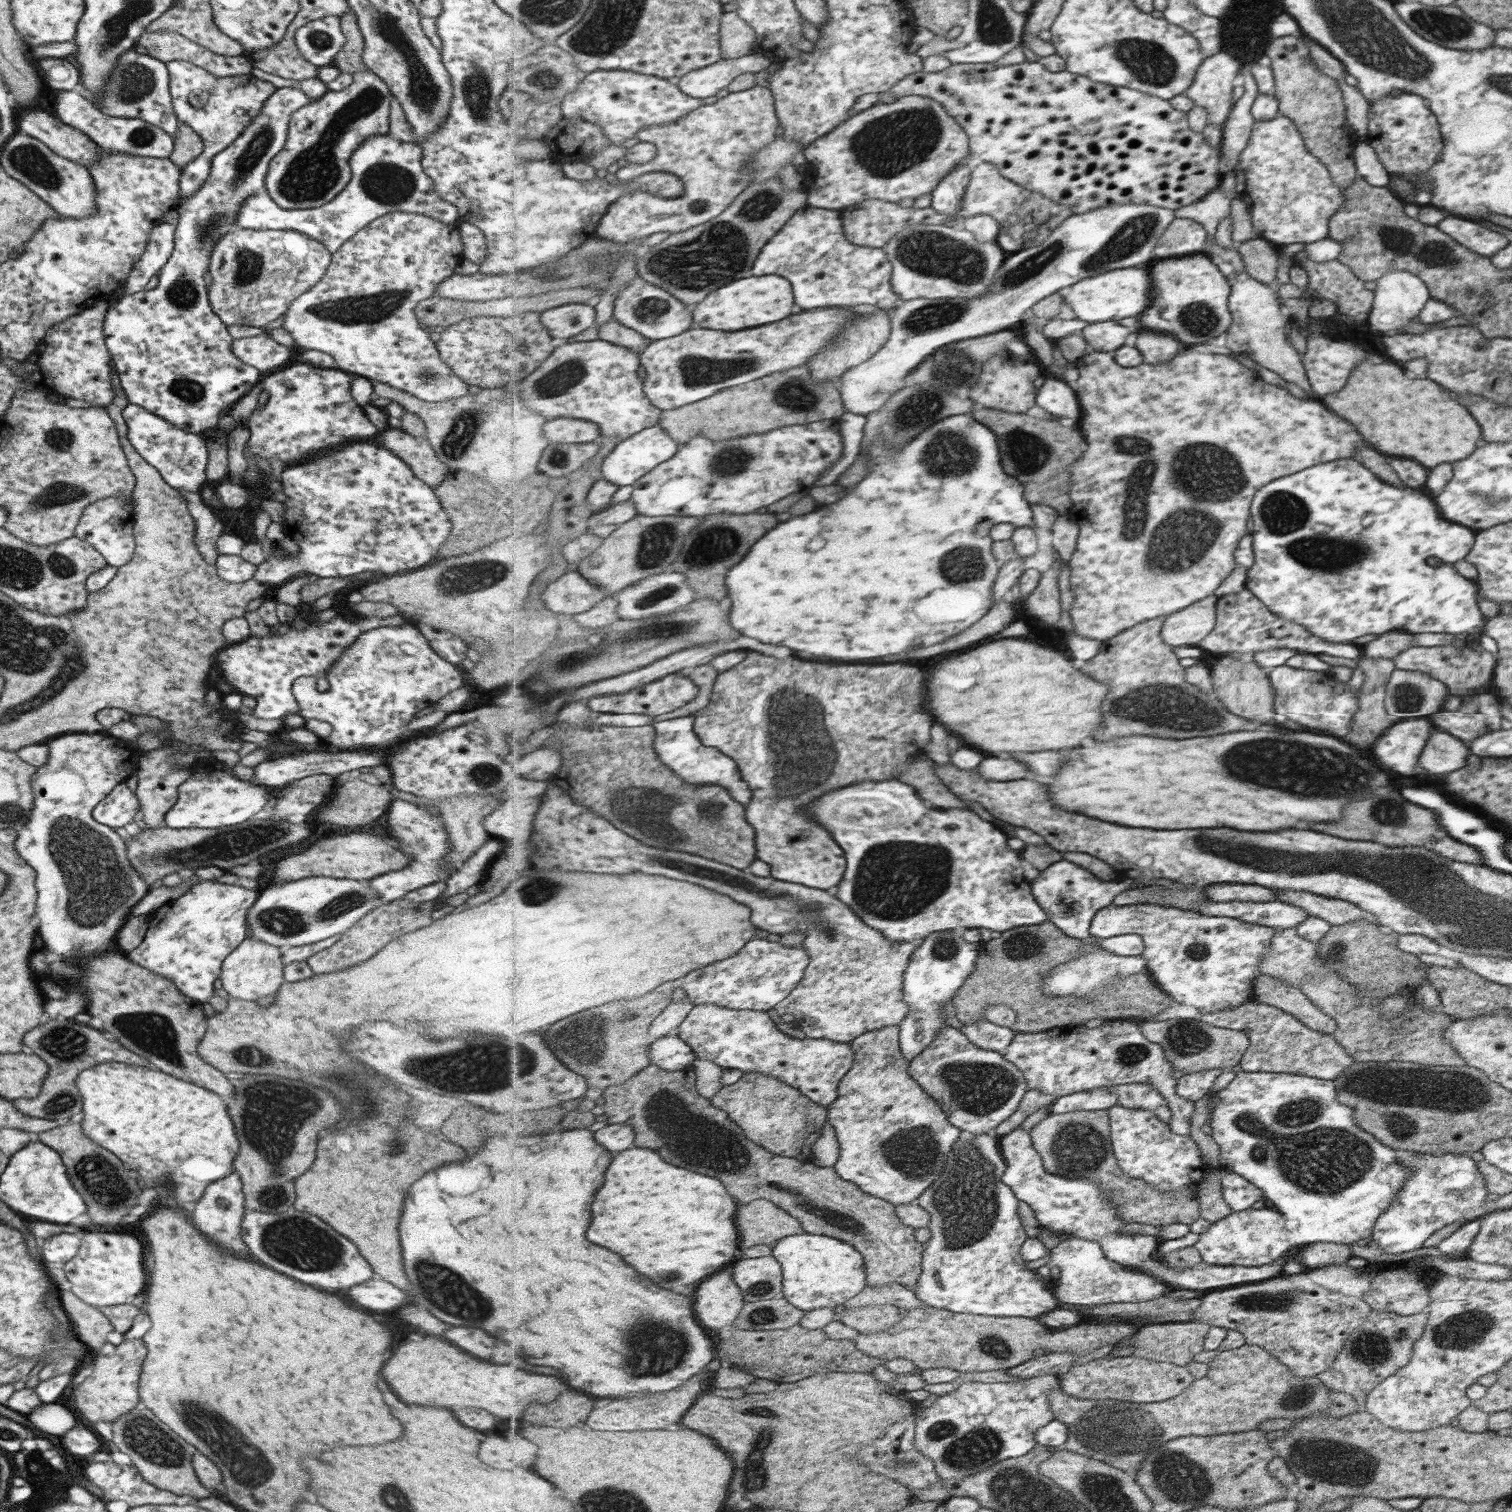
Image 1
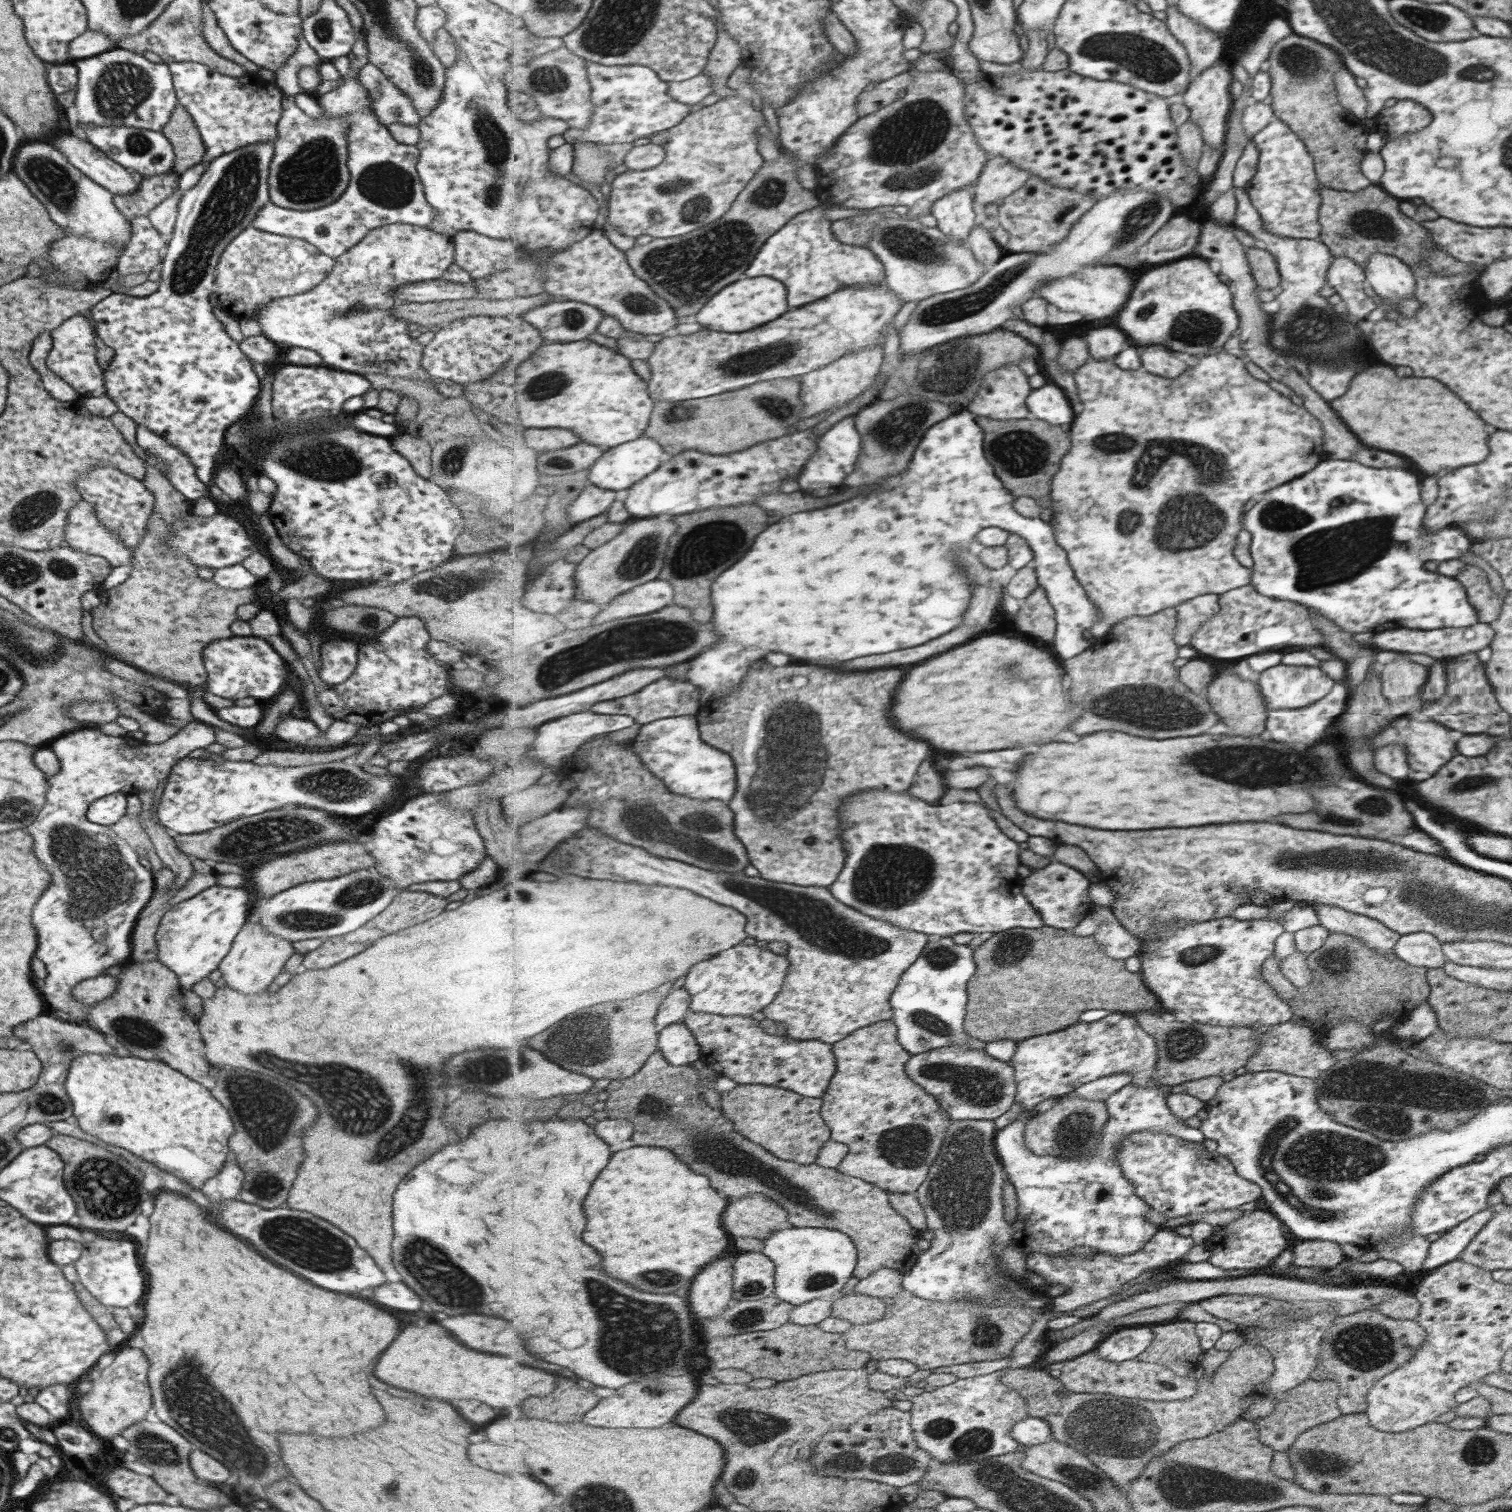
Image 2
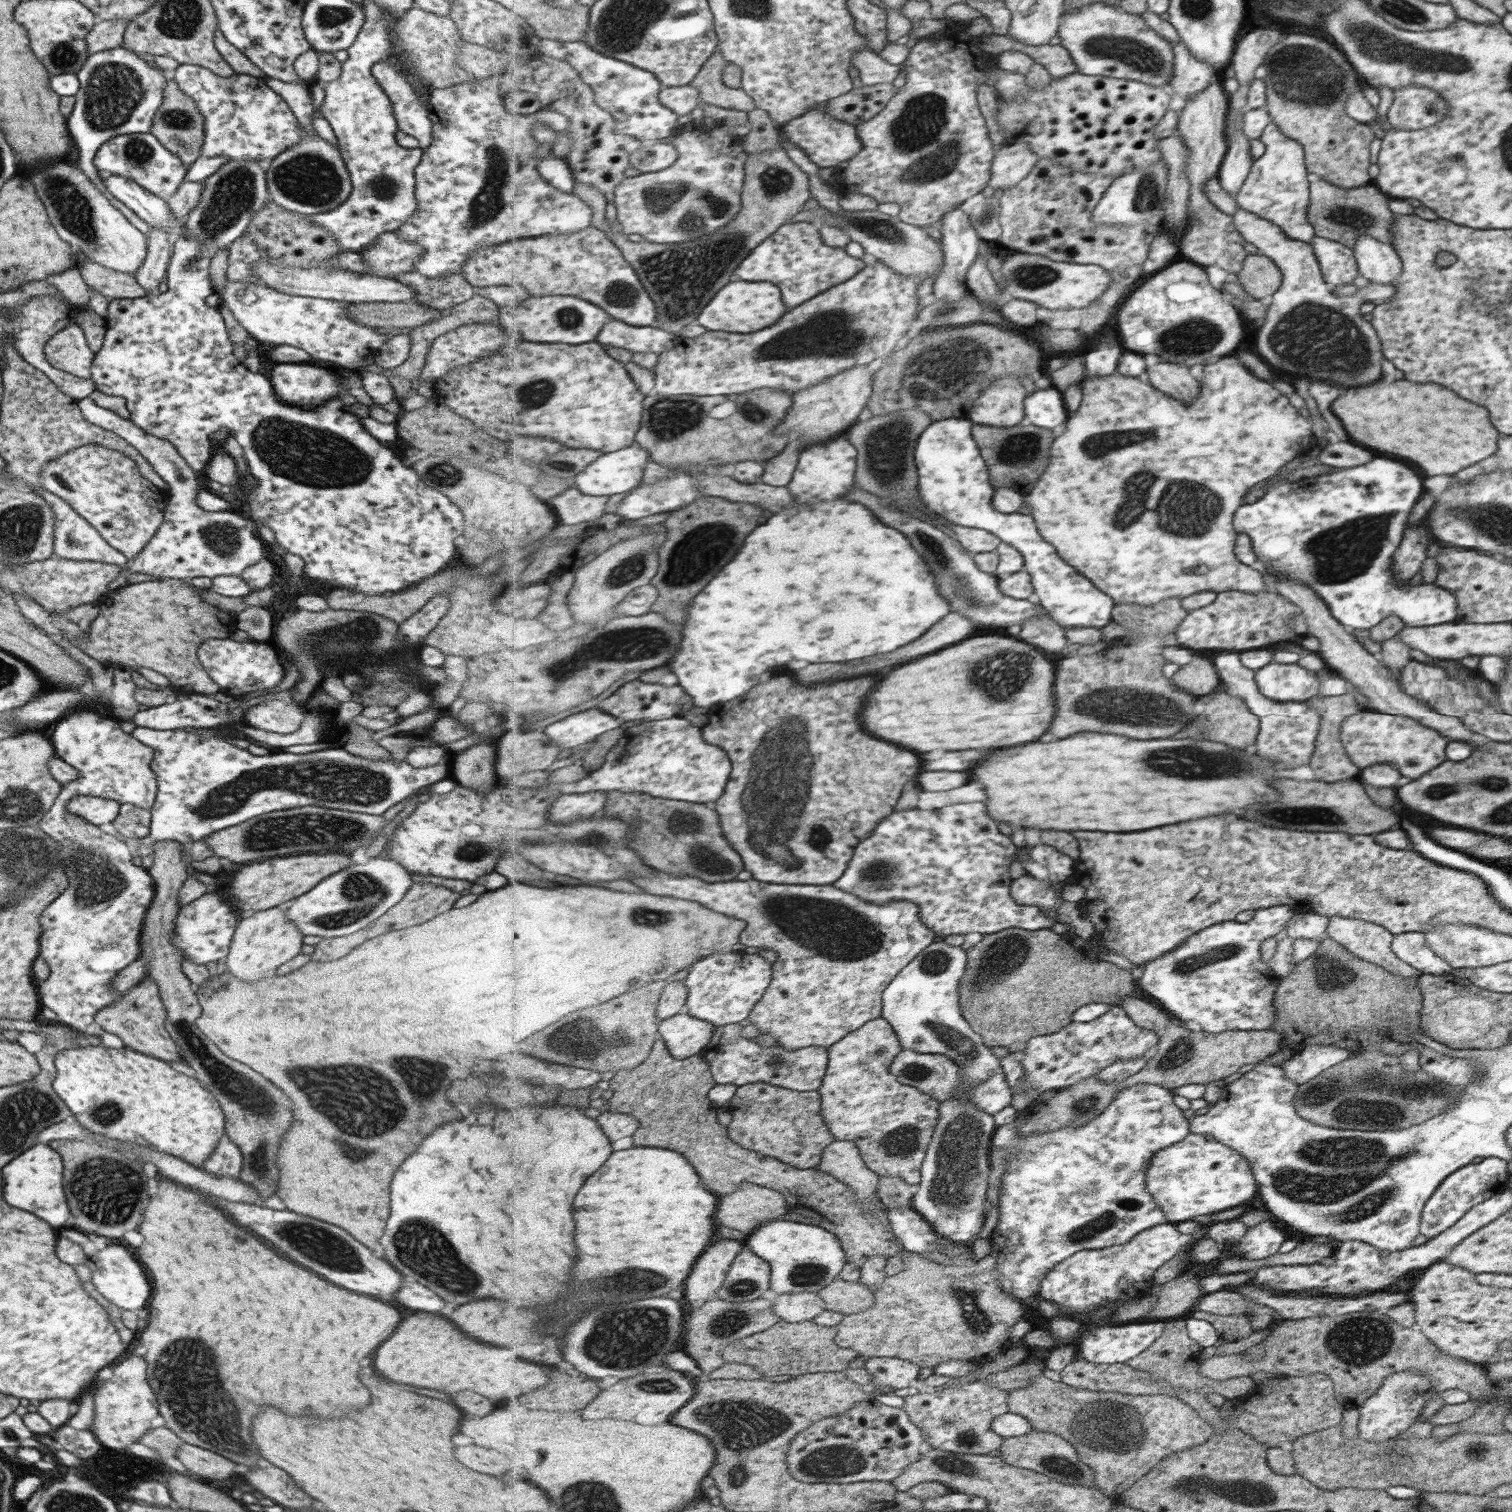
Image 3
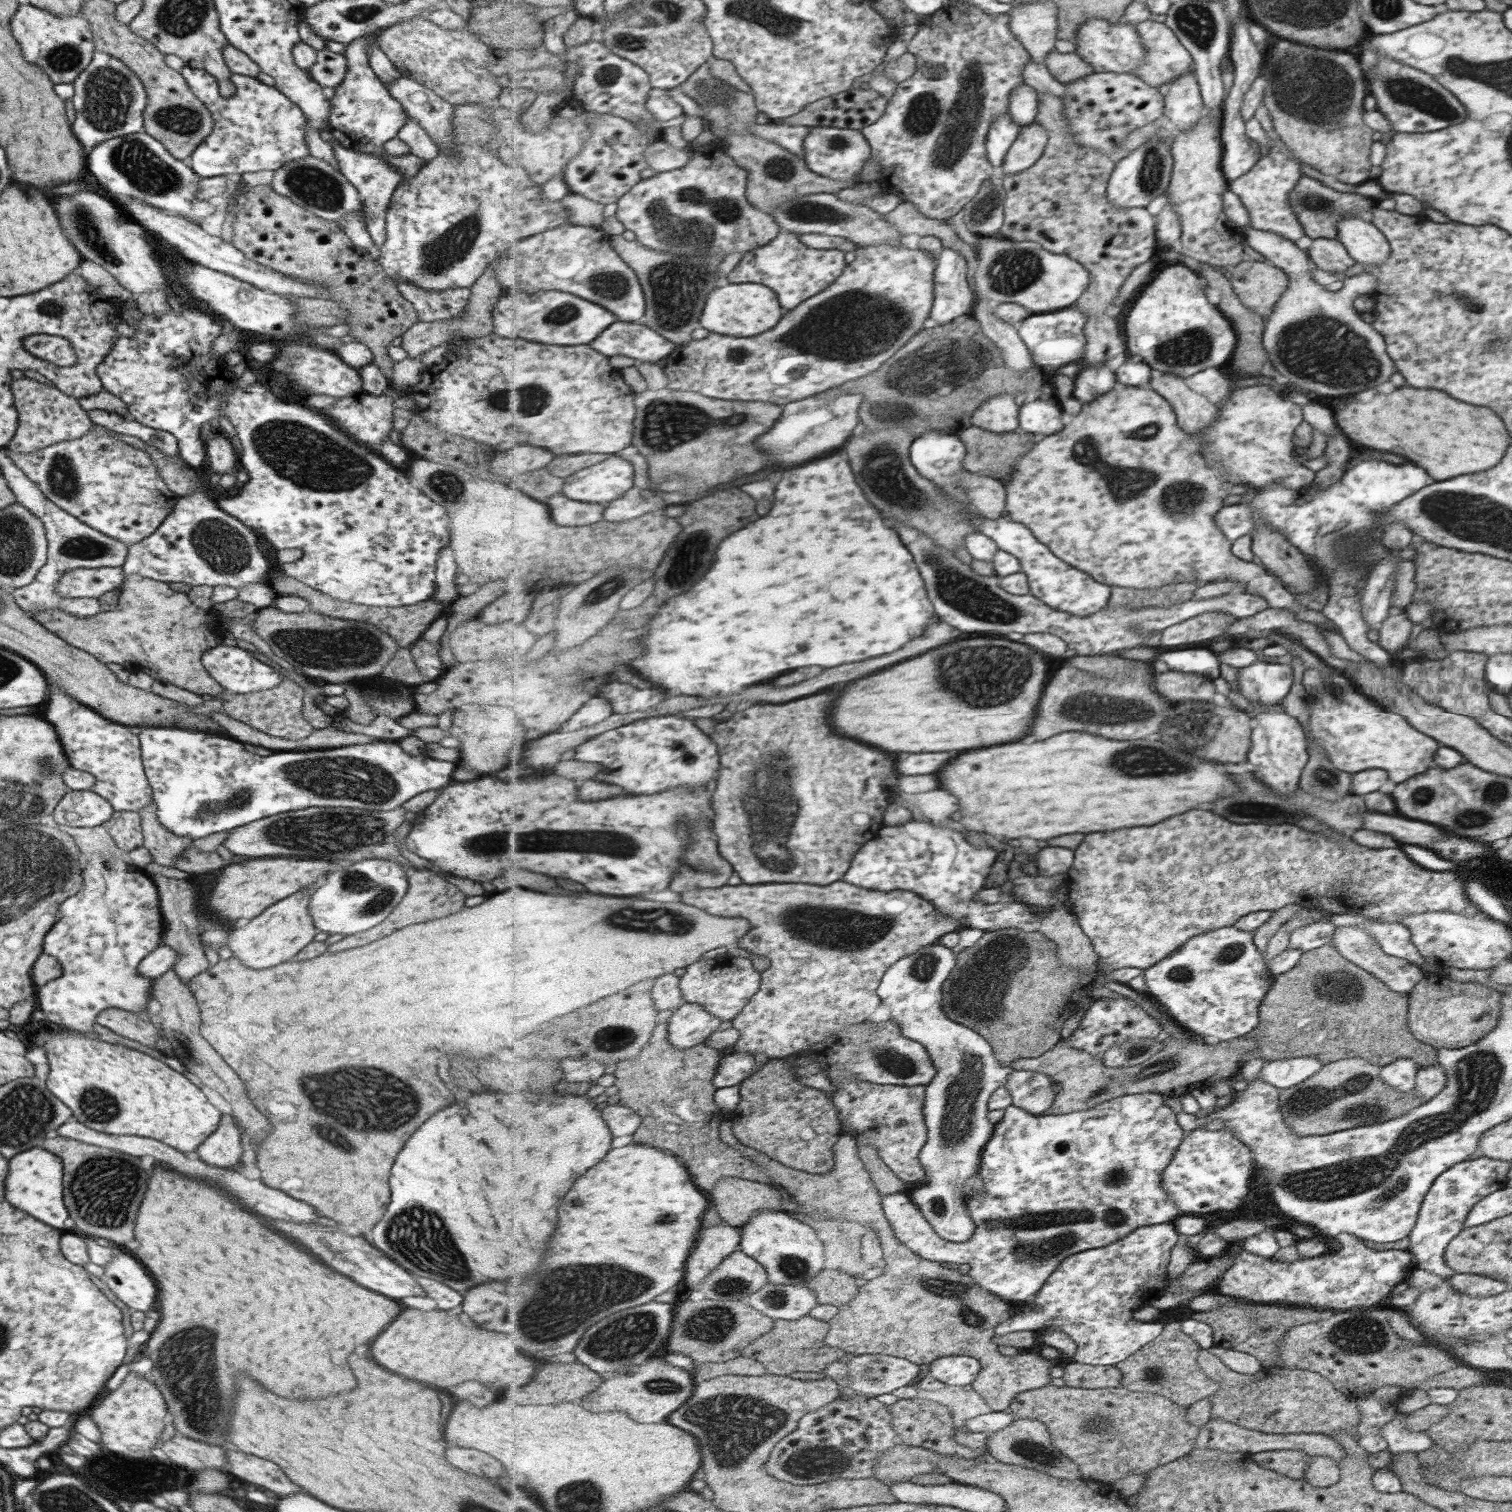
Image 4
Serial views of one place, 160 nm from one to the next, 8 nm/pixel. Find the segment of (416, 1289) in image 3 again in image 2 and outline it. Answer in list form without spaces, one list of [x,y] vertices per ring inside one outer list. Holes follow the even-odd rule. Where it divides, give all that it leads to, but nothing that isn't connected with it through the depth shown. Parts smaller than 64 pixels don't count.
[[[401,1282],[380,1284],[367,1291],[364,1296],[375,1300],[377,1304],[383,1304],[385,1308],[393,1308],[393,1310],[403,1310],[403,1312],[413,1312],[413,1310],[419,1310],[419,1308],[425,1310],[419,1297],[415,1296],[415,1293]]]

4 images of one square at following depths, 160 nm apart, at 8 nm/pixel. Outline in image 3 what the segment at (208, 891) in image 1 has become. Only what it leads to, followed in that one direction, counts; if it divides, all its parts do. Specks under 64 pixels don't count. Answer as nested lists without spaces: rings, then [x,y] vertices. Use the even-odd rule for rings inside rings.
[[[205,892],[199,898],[178,907],[170,942],[182,952],[182,959],[188,958],[193,964],[204,965],[226,957],[239,916],[223,896],[225,894],[219,892]]]

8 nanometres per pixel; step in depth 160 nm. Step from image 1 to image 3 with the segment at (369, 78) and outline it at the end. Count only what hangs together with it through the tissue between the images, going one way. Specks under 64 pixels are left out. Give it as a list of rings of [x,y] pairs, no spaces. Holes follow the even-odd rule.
[[[381,60],[371,65],[373,80],[389,99],[396,127],[419,143],[419,150],[429,146],[431,121],[412,86],[398,73],[392,63]],[[300,125],[298,141],[292,147],[282,150],[276,157],[273,157],[268,168],[264,174],[266,191],[271,196],[272,202],[285,210],[291,210],[307,216],[329,212],[329,210],[339,206],[350,194],[350,177],[338,147],[333,143],[324,141],[317,133],[304,131]]]

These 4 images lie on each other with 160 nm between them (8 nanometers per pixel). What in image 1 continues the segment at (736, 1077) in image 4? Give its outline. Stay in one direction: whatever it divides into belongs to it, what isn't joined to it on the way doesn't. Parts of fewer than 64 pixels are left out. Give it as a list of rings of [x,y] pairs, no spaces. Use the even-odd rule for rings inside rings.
[[[711,1003],[694,1005],[681,1023],[679,1036],[692,1046],[696,1058],[709,1060],[724,1069],[781,1079],[826,1107],[840,1097],[840,1082],[856,1064],[856,1050],[851,1043],[783,1034],[768,1011],[735,1010]]]

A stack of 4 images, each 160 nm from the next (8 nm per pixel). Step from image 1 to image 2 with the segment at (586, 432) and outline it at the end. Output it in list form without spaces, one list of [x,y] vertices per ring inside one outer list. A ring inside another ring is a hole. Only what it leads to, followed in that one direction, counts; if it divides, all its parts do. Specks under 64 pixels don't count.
[[[528,428],[522,432],[527,445],[541,454],[581,443],[581,438],[567,428]]]

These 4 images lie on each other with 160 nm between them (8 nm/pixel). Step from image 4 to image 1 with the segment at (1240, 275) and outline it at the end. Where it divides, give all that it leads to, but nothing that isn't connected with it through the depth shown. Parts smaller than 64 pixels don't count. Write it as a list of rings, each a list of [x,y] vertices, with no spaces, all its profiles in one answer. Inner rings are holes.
[[[1255,235],[1254,238],[1238,243],[1236,250],[1241,254],[1246,273],[1251,278],[1270,287],[1275,286],[1277,250],[1274,244]]]

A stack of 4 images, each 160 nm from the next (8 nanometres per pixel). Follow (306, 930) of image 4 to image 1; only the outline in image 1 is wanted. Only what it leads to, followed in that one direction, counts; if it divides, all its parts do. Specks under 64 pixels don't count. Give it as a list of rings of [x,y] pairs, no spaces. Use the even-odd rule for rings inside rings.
[[[248,935],[243,939],[237,948],[234,948],[221,963],[219,980],[221,988],[227,992],[230,998],[241,999],[242,1001],[255,1001],[263,996],[276,994],[279,986],[284,982],[280,956],[282,948],[253,940]]]

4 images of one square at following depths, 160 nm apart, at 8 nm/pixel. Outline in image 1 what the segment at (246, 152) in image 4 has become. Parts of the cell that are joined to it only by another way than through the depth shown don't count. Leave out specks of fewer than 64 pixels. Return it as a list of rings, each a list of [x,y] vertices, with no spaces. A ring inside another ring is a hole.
[[[178,60],[166,62],[165,66],[168,70],[168,91],[175,118],[198,134],[203,145],[201,154],[181,167],[178,195],[185,198],[191,196],[207,179],[212,157],[241,134],[249,121],[260,111],[263,101],[276,88],[251,74],[219,78],[193,63]]]

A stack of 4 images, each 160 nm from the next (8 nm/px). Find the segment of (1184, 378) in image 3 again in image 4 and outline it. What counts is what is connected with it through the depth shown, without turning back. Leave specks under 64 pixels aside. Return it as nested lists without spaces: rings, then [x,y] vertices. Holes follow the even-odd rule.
[[[1159,374],[1153,376],[1151,386],[1172,404],[1173,410],[1177,410],[1176,420],[1181,422],[1181,426],[1185,426],[1182,429],[1189,433],[1189,436],[1197,438],[1195,430],[1201,430],[1213,422],[1217,412],[1216,406],[1207,402],[1208,399],[1197,392],[1189,390],[1183,378],[1173,374]]]

